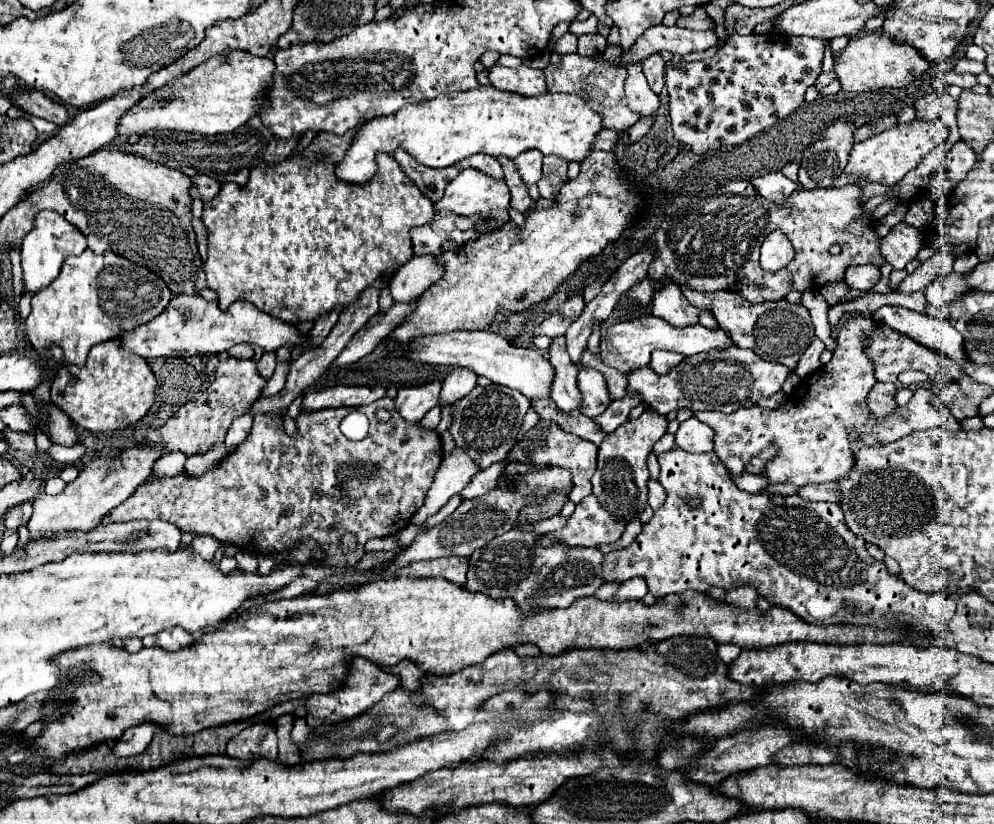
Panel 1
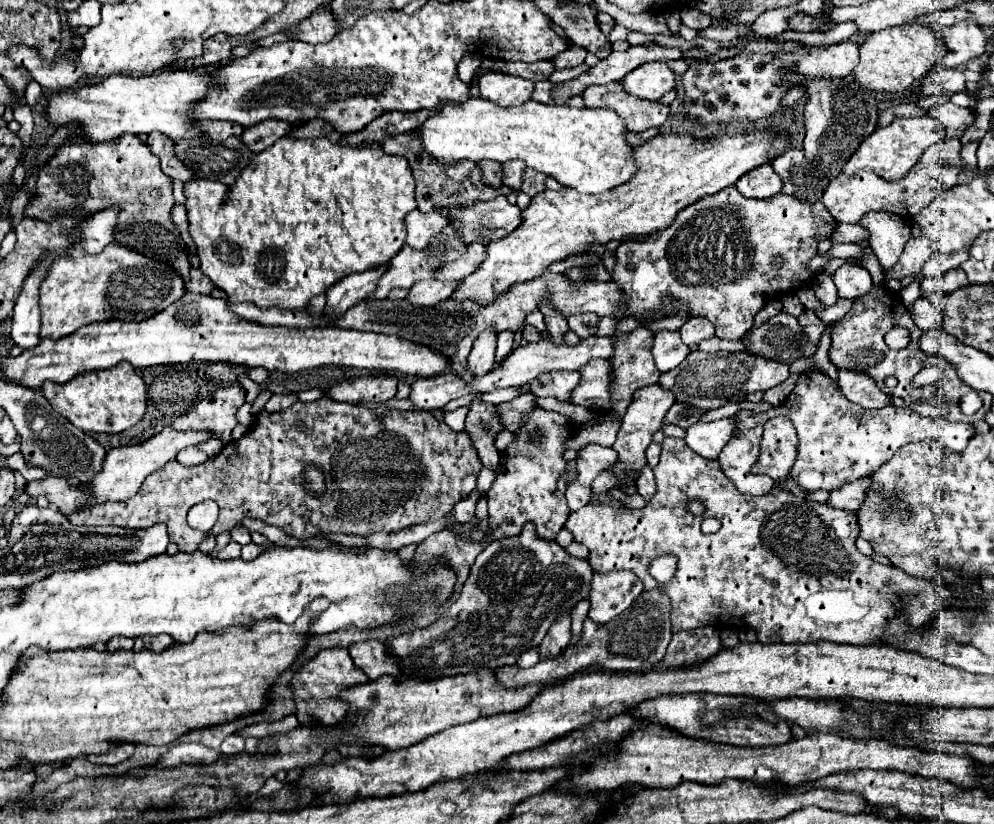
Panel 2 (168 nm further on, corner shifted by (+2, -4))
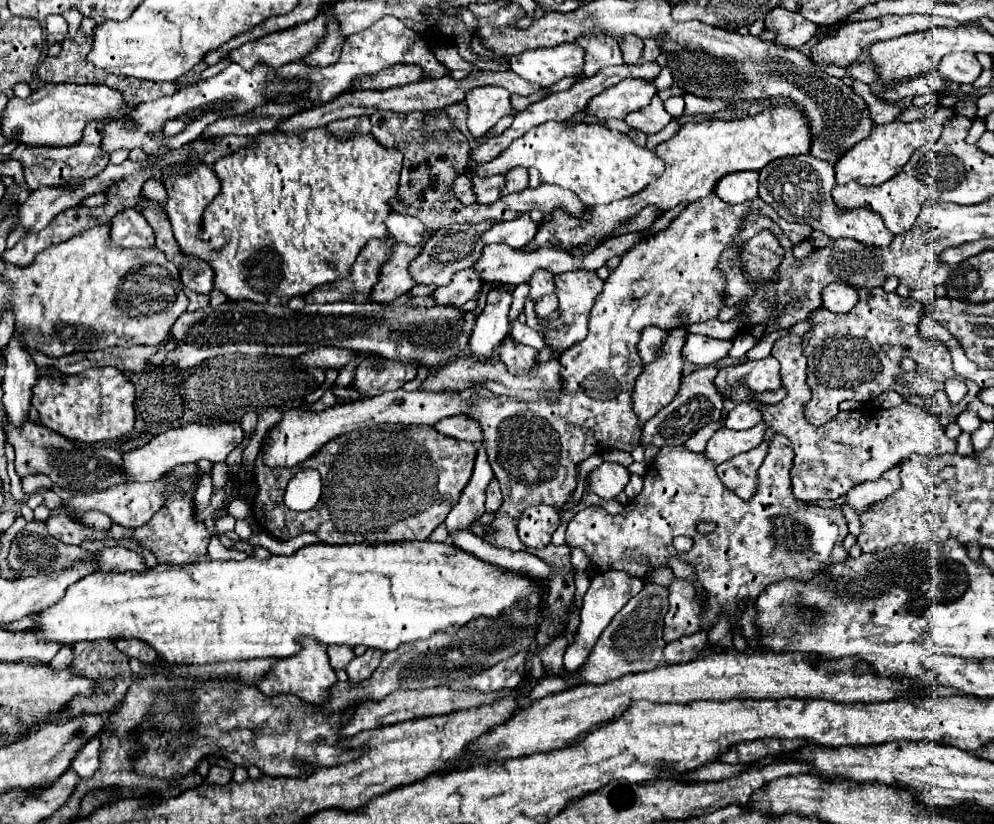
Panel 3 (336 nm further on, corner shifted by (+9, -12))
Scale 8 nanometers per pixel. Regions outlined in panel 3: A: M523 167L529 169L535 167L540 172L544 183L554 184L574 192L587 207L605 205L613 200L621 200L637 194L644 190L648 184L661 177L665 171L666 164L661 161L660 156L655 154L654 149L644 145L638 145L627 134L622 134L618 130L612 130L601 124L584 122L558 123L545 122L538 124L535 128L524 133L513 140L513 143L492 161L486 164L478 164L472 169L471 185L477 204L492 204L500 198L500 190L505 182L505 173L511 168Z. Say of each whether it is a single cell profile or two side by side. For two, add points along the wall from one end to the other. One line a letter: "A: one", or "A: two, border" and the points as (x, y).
A: two, border (471, 174), (491, 175), (501, 173), (503, 175)

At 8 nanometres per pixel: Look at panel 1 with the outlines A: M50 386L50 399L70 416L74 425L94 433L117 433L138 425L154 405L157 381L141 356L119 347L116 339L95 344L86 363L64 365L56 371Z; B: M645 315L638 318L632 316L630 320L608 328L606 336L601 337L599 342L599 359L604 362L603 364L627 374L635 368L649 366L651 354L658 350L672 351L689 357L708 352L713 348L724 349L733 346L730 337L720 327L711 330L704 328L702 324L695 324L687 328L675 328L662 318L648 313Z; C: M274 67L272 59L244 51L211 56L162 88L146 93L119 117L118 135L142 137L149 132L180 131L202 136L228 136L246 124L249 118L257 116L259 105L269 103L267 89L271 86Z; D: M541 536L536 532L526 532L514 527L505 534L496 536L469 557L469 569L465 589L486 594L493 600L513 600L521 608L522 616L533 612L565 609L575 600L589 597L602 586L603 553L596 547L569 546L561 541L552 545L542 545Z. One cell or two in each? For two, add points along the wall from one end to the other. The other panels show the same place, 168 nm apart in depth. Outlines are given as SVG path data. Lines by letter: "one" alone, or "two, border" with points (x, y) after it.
A: one
B: one
C: one
D: one

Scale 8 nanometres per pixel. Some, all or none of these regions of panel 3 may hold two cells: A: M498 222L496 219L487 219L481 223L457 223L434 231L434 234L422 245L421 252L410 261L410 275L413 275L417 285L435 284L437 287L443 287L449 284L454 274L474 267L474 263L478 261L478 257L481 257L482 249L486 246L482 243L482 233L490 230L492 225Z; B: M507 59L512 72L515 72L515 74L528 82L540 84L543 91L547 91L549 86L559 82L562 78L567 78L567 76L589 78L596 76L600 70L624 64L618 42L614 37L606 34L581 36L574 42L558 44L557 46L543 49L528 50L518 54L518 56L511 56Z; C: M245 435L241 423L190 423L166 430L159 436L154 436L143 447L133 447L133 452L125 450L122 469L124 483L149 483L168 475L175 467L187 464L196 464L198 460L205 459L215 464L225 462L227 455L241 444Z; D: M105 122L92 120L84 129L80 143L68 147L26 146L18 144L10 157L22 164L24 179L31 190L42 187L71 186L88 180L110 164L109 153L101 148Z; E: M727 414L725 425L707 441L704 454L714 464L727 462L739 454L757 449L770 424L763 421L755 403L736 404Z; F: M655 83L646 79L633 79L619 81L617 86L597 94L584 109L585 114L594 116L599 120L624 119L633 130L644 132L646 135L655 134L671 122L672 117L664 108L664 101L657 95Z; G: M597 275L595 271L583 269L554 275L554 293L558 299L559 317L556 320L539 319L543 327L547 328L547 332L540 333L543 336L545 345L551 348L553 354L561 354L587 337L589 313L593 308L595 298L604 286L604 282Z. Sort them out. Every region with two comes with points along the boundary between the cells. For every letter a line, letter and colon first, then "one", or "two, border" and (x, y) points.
A: one
B: two, border (575, 42), (584, 50), (582, 75)
C: one
D: one
E: two, border (762, 421), (739, 430), (724, 427)
F: two, border (656, 93), (649, 103), (639, 109), (630, 111), (623, 118)
G: one

